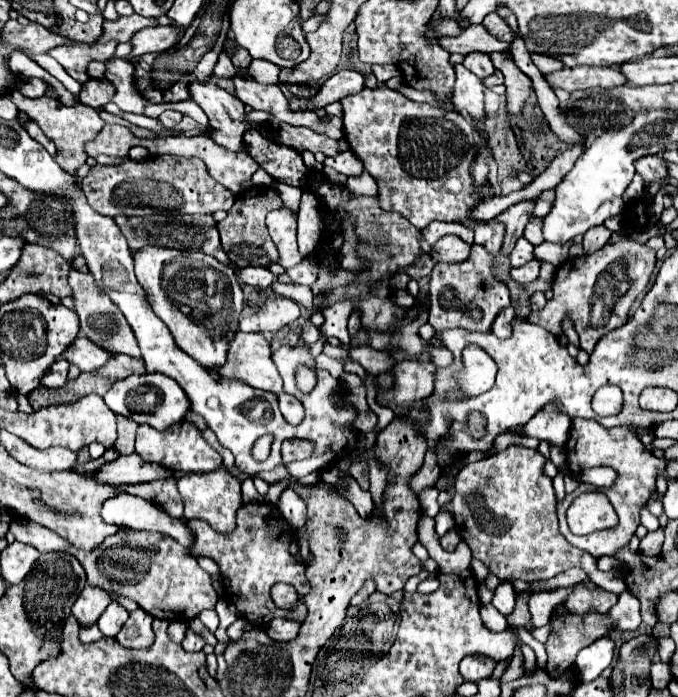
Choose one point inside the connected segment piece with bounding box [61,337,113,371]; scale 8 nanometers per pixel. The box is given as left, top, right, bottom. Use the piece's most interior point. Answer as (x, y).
(88, 356)

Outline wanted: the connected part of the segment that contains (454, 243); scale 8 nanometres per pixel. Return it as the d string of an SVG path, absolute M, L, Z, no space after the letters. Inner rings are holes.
M445 235L437 241L437 245L433 245L433 259L443 263L459 263L471 255L471 247L473 245L455 235Z

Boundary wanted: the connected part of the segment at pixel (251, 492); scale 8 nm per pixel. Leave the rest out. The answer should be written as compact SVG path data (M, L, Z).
M247 477L243 483L241 483L241 493L243 493L243 501L245 503L259 503L259 493L255 491L255 485L253 485L253 479Z

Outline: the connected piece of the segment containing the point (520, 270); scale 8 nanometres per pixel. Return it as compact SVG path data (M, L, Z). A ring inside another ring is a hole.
M531 261L525 263L523 267L513 267L511 269L511 279L515 279L517 283L531 283L539 277L539 261Z

